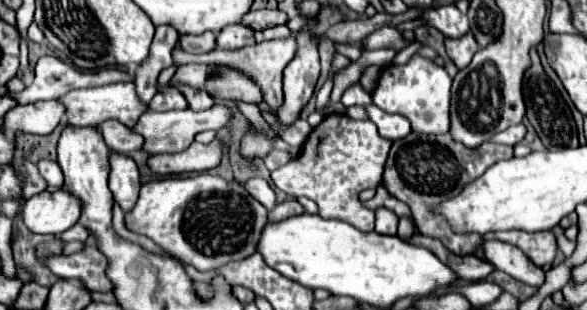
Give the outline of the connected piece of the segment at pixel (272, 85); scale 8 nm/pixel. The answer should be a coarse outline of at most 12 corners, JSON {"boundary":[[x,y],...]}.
{"boundary":[[296,33],[242,47],[188,53],[174,63],[218,63],[258,83],[272,113],[282,105],[282,71],[296,55]]}

